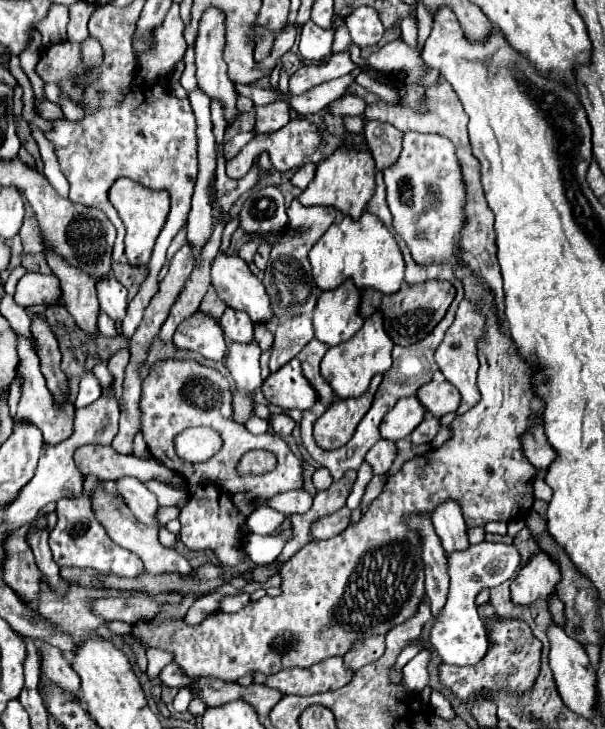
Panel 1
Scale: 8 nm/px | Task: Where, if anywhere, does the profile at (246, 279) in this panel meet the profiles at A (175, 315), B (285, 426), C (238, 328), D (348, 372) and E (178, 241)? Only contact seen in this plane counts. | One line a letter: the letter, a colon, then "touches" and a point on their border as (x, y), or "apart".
A: touches (210, 270)
B: apart
C: touches (244, 312)
D: apart
E: apart

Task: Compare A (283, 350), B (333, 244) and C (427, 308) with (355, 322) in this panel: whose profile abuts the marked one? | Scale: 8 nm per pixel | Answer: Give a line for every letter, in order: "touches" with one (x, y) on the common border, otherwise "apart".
A: touches (312, 326)
B: touches (342, 283)
C: touches (359, 305)

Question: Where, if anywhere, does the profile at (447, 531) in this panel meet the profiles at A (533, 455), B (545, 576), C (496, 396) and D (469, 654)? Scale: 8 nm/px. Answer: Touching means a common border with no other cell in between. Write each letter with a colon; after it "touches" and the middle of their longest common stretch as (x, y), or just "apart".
A: apart
B: apart
C: touches (459, 505)
D: touches (459, 549)

